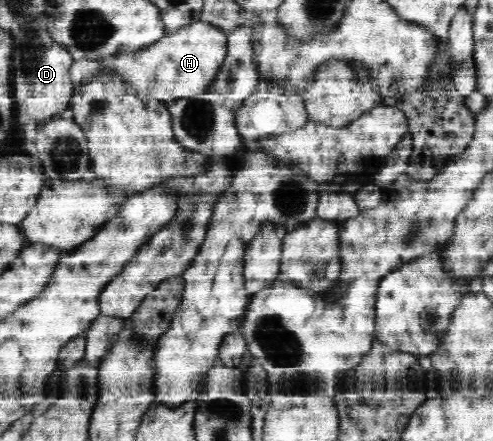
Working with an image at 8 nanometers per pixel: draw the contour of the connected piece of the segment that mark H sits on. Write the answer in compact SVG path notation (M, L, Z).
M202 20L187 24L166 34L144 48L109 54L98 59L101 72L116 75L136 97L159 99L168 103L179 98L191 98L207 91L228 52L228 36L218 27Z

